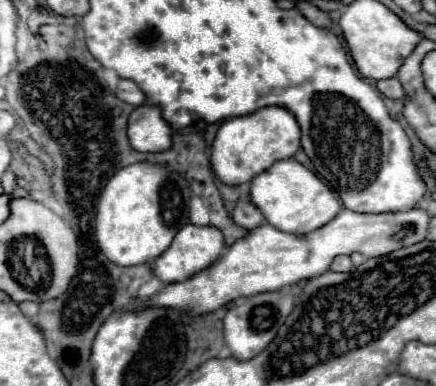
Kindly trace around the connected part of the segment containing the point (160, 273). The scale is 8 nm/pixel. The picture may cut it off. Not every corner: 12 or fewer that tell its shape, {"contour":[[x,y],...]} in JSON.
{"contour":[[186,224],[154,260],[154,274],[180,282],[224,248],[214,226]]}

